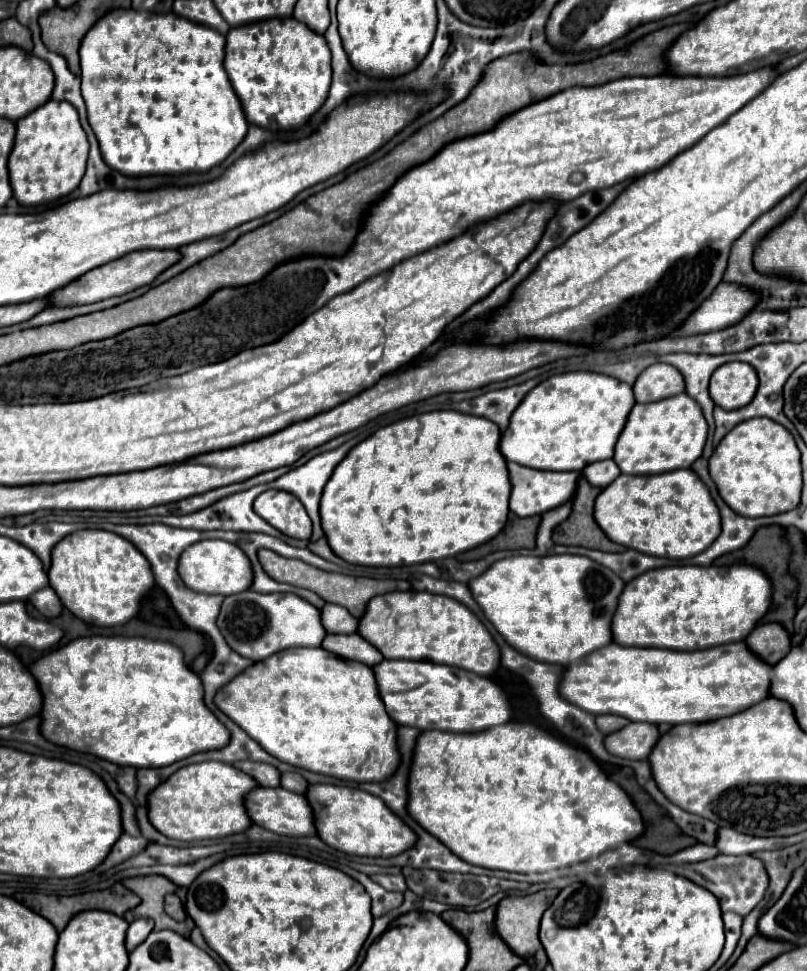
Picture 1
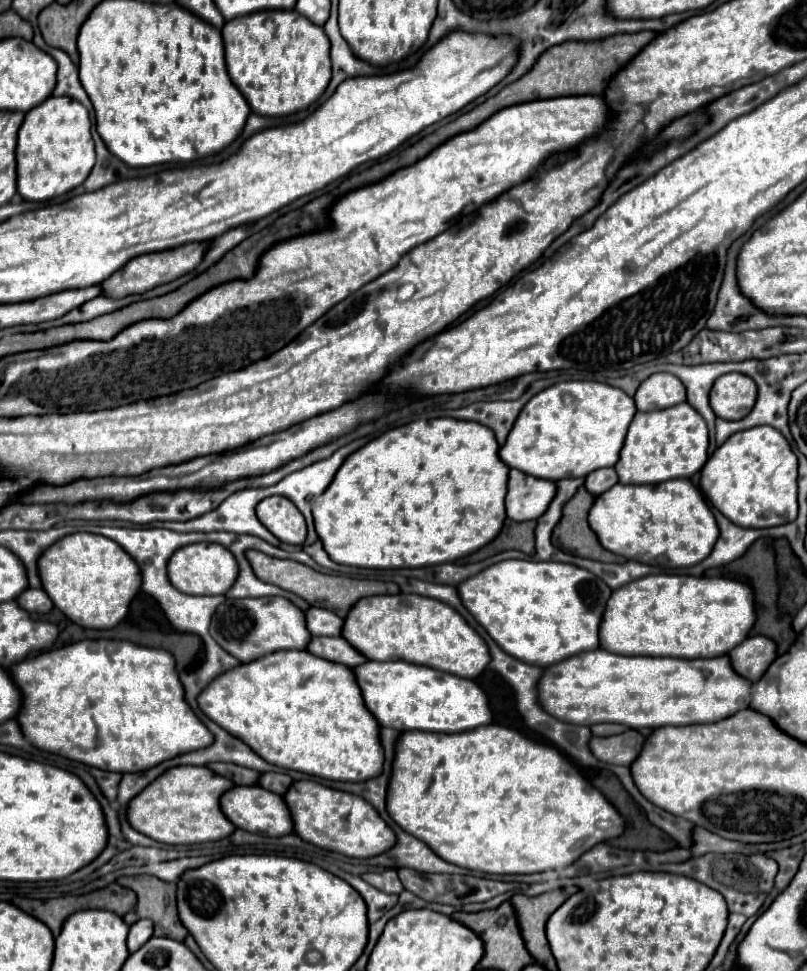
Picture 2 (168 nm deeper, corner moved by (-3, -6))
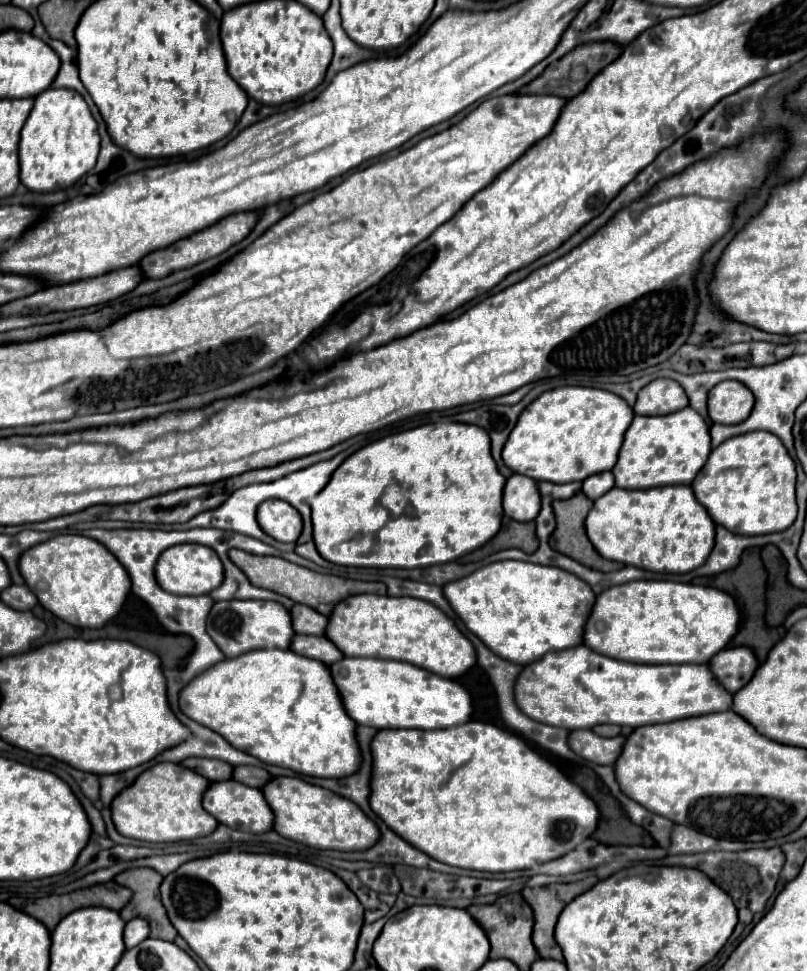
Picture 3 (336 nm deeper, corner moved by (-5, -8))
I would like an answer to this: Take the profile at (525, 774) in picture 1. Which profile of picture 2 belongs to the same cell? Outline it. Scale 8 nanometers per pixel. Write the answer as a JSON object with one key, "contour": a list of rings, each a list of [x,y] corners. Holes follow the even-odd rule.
{"contour":[[[492,723],[490,727],[478,727],[478,731],[464,731],[462,735],[446,735],[446,733],[428,733],[428,731],[406,731],[398,739],[396,757],[394,757],[394,775],[390,779],[390,795],[388,795],[388,811],[390,817],[404,829],[410,831],[410,835],[422,839],[434,853],[442,855],[442,859],[480,873],[492,873],[492,875],[522,875],[522,873],[542,873],[552,869],[562,869],[578,861],[586,851],[592,847],[610,841],[624,831],[624,819],[616,811],[616,807],[598,791],[592,787],[592,783],[568,761],[568,757],[556,749],[554,745],[534,741],[526,735],[522,735],[516,729],[502,727]]]}

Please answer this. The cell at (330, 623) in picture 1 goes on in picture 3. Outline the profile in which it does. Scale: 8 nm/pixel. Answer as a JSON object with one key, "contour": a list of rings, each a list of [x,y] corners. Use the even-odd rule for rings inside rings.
{"contour":[[[294,605],[290,609],[290,617],[292,617],[292,629],[294,633],[302,633],[302,635],[324,635],[326,629],[326,617],[316,613],[312,607],[308,605]]]}

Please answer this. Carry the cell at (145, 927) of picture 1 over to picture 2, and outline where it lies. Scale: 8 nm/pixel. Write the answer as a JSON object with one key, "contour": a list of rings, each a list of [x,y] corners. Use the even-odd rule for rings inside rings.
{"contour":[[[140,919],[138,923],[134,923],[134,925],[130,927],[128,951],[130,951],[130,953],[138,951],[150,937],[152,937],[152,923],[150,923],[150,919]]]}

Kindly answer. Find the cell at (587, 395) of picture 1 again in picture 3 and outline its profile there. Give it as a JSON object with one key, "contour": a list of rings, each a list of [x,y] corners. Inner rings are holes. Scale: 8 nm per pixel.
{"contour":[[[558,387],[542,393],[524,409],[524,413],[520,413],[520,421],[516,423],[516,429],[512,429],[512,437],[508,437],[502,449],[502,459],[506,467],[510,467],[514,473],[526,475],[536,481],[550,481],[550,483],[584,481],[592,473],[602,473],[612,469],[620,445],[624,441],[624,433],[632,423],[632,417],[634,411],[628,407],[624,399],[616,397],[614,393],[592,387]]]}

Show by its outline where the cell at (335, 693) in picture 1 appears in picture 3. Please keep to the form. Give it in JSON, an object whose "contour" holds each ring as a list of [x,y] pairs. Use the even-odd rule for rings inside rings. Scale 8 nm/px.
{"contour":[[[258,649],[258,651],[248,651],[240,657],[234,659],[224,659],[216,665],[212,665],[210,669],[206,669],[204,673],[196,675],[178,695],[178,705],[180,711],[186,713],[190,719],[194,719],[200,725],[206,725],[208,729],[220,733],[232,747],[264,761],[264,763],[272,763],[272,765],[280,765],[286,769],[292,769],[296,773],[304,773],[304,775],[314,775],[314,777],[344,777],[348,773],[352,773],[352,769],[356,769],[358,761],[360,761],[360,751],[356,749],[356,741],[352,741],[352,729],[354,729],[354,721],[344,713],[342,709],[342,701],[340,695],[336,693],[336,685],[332,681],[332,675],[328,673],[326,665],[320,661],[312,661],[308,657],[300,657],[298,653],[292,653],[290,649]]]}

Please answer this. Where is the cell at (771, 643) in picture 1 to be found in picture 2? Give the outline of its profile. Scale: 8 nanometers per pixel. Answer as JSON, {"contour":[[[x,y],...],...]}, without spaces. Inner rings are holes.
{"contour":[[[754,635],[744,639],[728,655],[734,663],[734,669],[742,677],[756,683],[776,659],[776,643],[764,635]]]}

